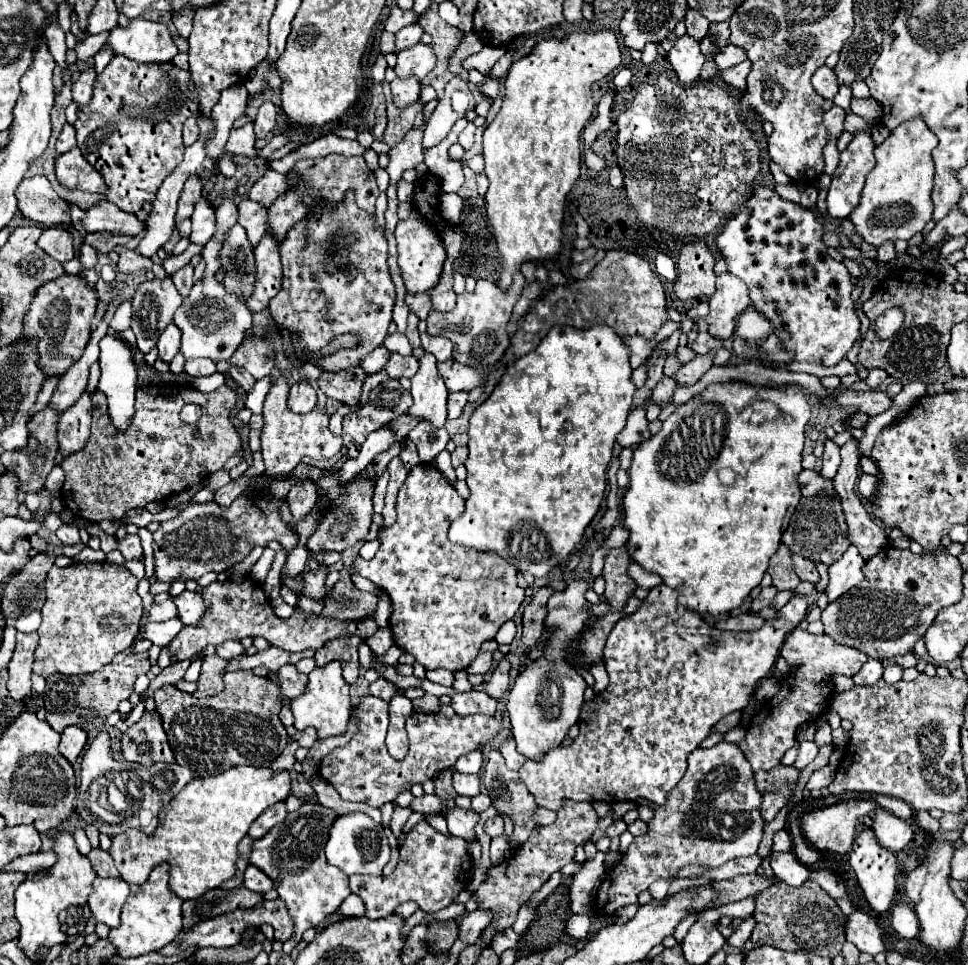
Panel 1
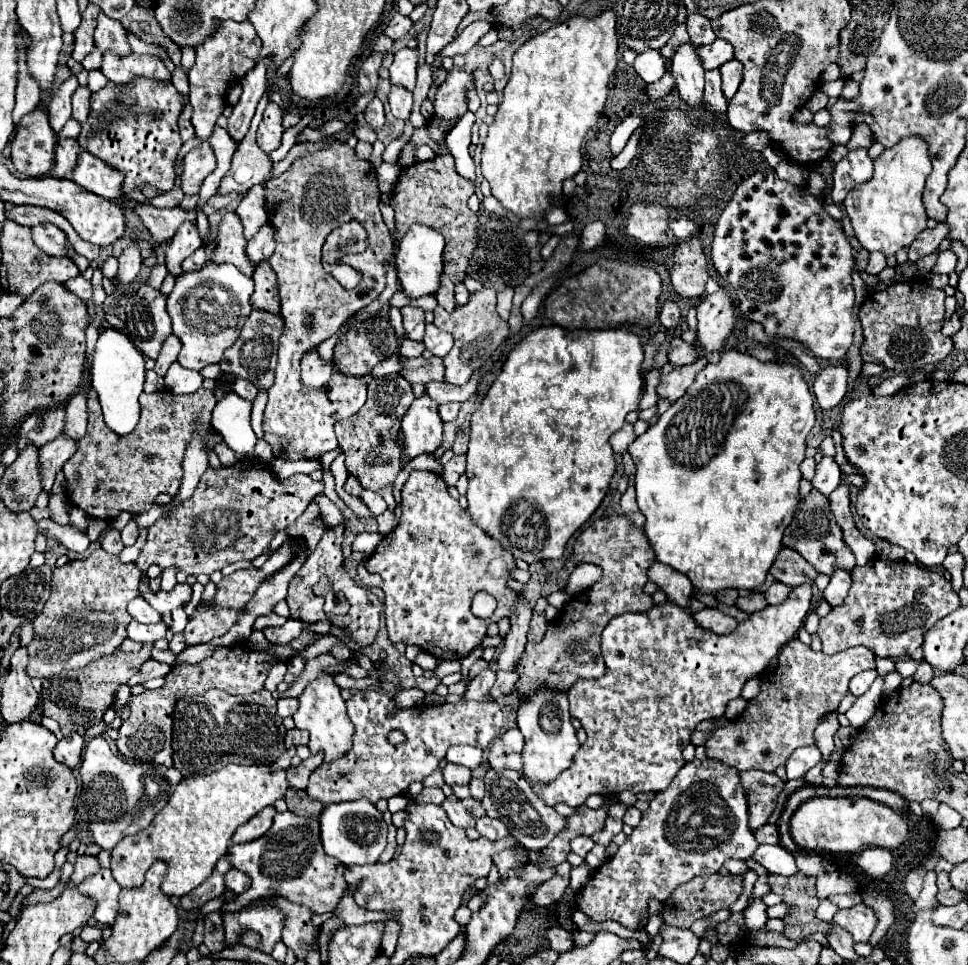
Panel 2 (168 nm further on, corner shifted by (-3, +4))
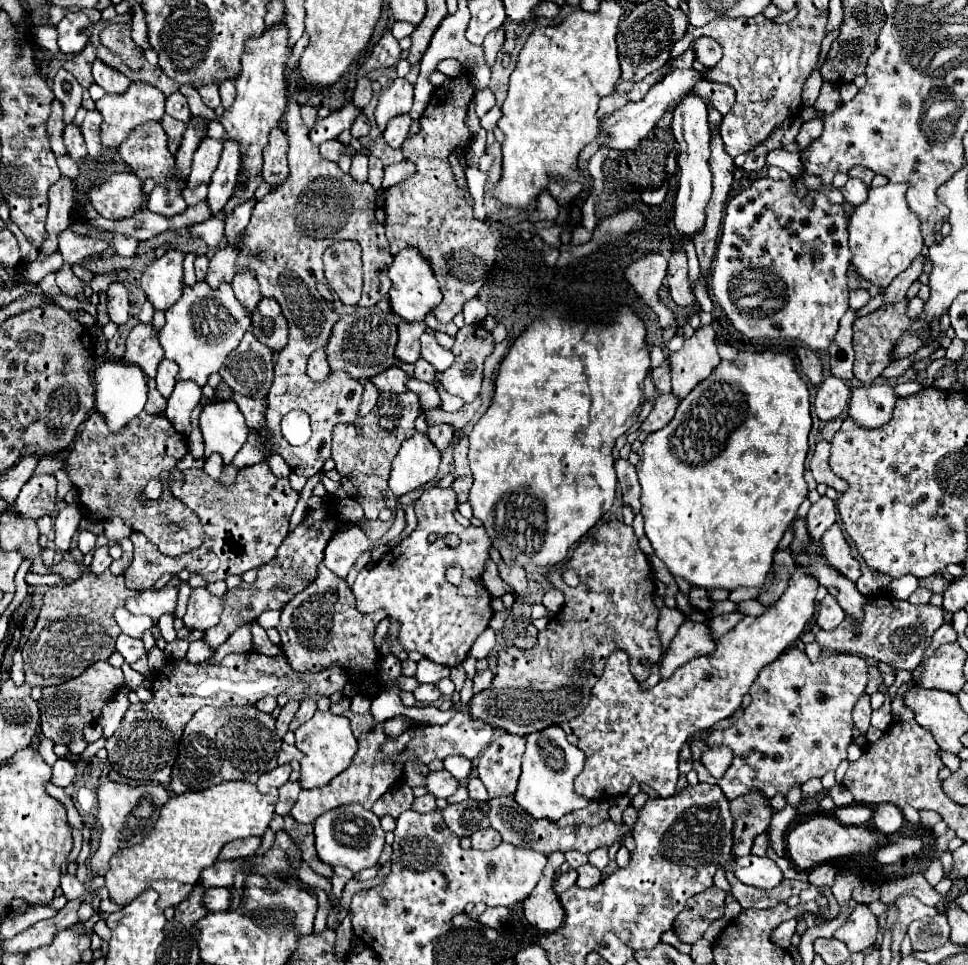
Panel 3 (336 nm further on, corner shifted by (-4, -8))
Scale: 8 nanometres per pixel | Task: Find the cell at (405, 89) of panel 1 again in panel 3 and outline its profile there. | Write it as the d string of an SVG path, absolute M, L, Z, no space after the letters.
M404 113L404 115L400 115L400 117L394 117L394 119L386 125L386 131L384 131L386 143L388 143L390 147L400 147L400 145L406 141L406 137L408 137L410 123L412 123L412 119L410 119L408 113Z

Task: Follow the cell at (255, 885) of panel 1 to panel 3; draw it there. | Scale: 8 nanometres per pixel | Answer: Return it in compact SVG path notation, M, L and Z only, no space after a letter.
M212 887L206 891L206 897L204 897L208 911L226 911L230 907L230 901L232 901L232 893L226 887L220 887L220 889Z

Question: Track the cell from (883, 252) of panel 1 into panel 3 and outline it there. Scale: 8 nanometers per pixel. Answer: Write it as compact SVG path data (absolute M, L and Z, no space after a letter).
M854 289L850 291L850 307L852 309L860 309L870 301L870 293L868 289Z

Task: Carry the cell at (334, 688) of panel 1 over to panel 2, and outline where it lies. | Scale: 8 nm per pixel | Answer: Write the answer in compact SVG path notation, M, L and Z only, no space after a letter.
M319 675L313 683L307 685L307 689L303 691L303 695L299 697L301 705L297 709L297 713L293 715L295 727L297 729L305 729L309 731L309 749L311 753L319 753L323 751L323 761L331 763L339 757L343 757L345 753L349 753L349 749L353 747L353 725L347 717L347 707L345 701L341 697L341 689L335 685L331 675Z

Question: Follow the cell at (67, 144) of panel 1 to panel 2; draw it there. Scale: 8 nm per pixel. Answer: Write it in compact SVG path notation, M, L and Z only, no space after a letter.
M59 139L57 151L55 151L55 169L53 177L57 179L67 179L77 165L79 157L79 145L75 139Z

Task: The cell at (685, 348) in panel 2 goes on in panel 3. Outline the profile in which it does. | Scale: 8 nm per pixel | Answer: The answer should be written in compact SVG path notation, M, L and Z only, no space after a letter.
M668 359L660 367L656 367L652 371L652 379L654 379L654 385L660 389L660 393L670 393L672 391L672 385L670 385L670 361Z

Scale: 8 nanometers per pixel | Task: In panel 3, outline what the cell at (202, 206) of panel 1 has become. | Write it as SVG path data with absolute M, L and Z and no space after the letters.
M170 249L144 271L140 283L154 309L170 309L180 299L184 287L184 257L186 253Z

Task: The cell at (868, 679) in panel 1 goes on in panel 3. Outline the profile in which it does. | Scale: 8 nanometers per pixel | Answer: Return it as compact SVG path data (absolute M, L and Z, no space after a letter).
M862 695L860 701L856 701L854 705L854 725L860 729L860 733L866 733L870 727L870 715L872 715L872 707L870 707L870 695Z

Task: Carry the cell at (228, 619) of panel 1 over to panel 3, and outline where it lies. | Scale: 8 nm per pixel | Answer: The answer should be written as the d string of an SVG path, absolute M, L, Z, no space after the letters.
M328 499L326 505L318 511L310 509L306 519L292 533L288 533L288 537L280 545L276 557L268 565L262 565L258 569L258 579L250 585L240 583L238 587L230 589L224 595L224 611L220 615L220 623L212 629L206 629L202 641L210 649L218 649L228 639L228 635L232 631L236 631L240 625L244 625L246 621L254 621L260 613L264 613L268 609L282 609L296 593L304 591L310 585L310 581L316 577L316 569L318 569L320 561L324 559L324 547L340 525L342 525L342 521L336 515L332 499Z

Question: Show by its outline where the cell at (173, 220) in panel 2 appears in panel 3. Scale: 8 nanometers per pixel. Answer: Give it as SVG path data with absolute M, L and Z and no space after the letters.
M210 217L208 221L200 223L200 225L192 225L188 227L188 231L198 237L198 239L204 239L204 243L208 247L218 247L222 237L224 237L224 221L218 219L218 217Z

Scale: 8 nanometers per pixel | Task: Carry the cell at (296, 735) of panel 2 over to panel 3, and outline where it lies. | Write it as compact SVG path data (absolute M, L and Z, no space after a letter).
M282 745L282 749L280 749L280 753L278 753L278 763L290 763L290 761L294 761L294 759L302 759L304 757L304 753L300 753L294 745Z

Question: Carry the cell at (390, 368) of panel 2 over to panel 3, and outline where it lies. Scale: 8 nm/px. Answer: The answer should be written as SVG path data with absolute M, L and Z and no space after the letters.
M368 379L368 381L364 383L364 397L362 397L362 405L360 405L360 413L362 413L362 415L368 415L368 413L372 411L372 407L374 407L376 401L378 401L378 395L380 395L380 391L378 391L376 385L372 385L372 381Z

